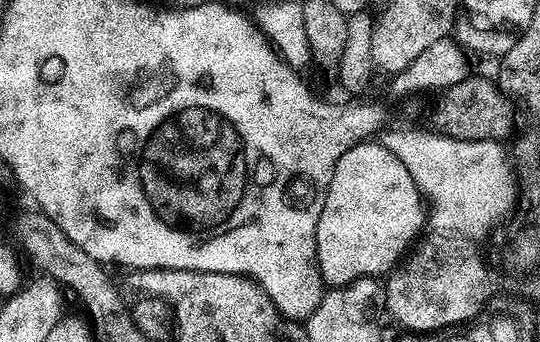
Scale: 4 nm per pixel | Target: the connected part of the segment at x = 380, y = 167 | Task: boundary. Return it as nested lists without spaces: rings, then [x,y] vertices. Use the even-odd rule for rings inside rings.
[[[365,140],[351,146],[342,160],[336,162],[330,188],[326,192],[326,204],[318,216],[316,266],[325,287],[348,286],[360,278],[376,278],[395,270],[413,243],[421,237],[420,229],[424,226],[423,201],[422,191],[414,176],[410,176],[406,164],[402,164],[402,160],[398,160],[398,156],[390,152],[383,141]]]

